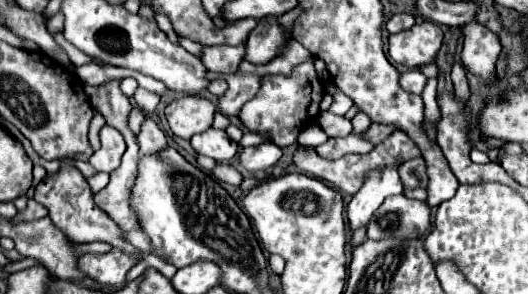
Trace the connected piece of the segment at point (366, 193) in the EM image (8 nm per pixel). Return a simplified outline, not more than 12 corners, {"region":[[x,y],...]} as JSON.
{"region":[[397,170],[369,174],[347,206],[351,232],[369,224],[389,194],[401,194]]}

